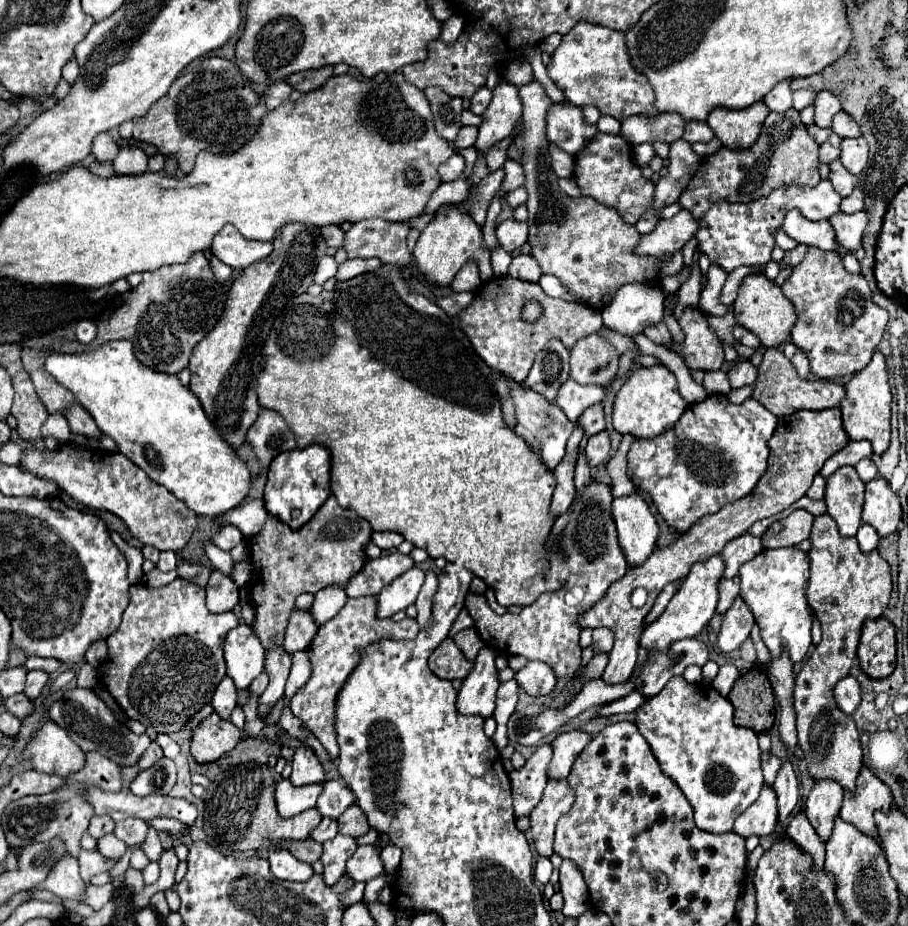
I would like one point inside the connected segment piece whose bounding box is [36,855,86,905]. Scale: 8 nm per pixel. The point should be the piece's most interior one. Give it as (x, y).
(63, 880)

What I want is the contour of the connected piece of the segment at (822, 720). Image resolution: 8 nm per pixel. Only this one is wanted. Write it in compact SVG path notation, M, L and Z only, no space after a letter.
M828 513L814 517L808 539L812 547L808 551L810 577L806 579L806 599L820 621L824 641L816 645L816 651L796 675L794 707L798 715L798 745L804 751L812 779L828 777L852 791L862 767L860 733L854 719L838 709L834 701L834 685L848 675L856 659L864 621L884 615L892 593L892 577L888 563L878 551L862 553L854 537L840 537L838 527Z

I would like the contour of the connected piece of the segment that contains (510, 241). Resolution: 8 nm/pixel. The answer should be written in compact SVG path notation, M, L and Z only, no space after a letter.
M506 219L496 227L496 235L498 235L498 241L500 241L502 249L512 253L526 243L528 223L526 221L516 221L516 219Z

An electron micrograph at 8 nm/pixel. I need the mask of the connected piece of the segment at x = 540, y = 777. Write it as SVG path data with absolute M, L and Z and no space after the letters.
M550 743L536 749L536 753L526 761L526 765L518 771L510 773L512 797L514 797L514 815L530 815L538 805L542 791L546 787L546 769L550 765L552 749Z

